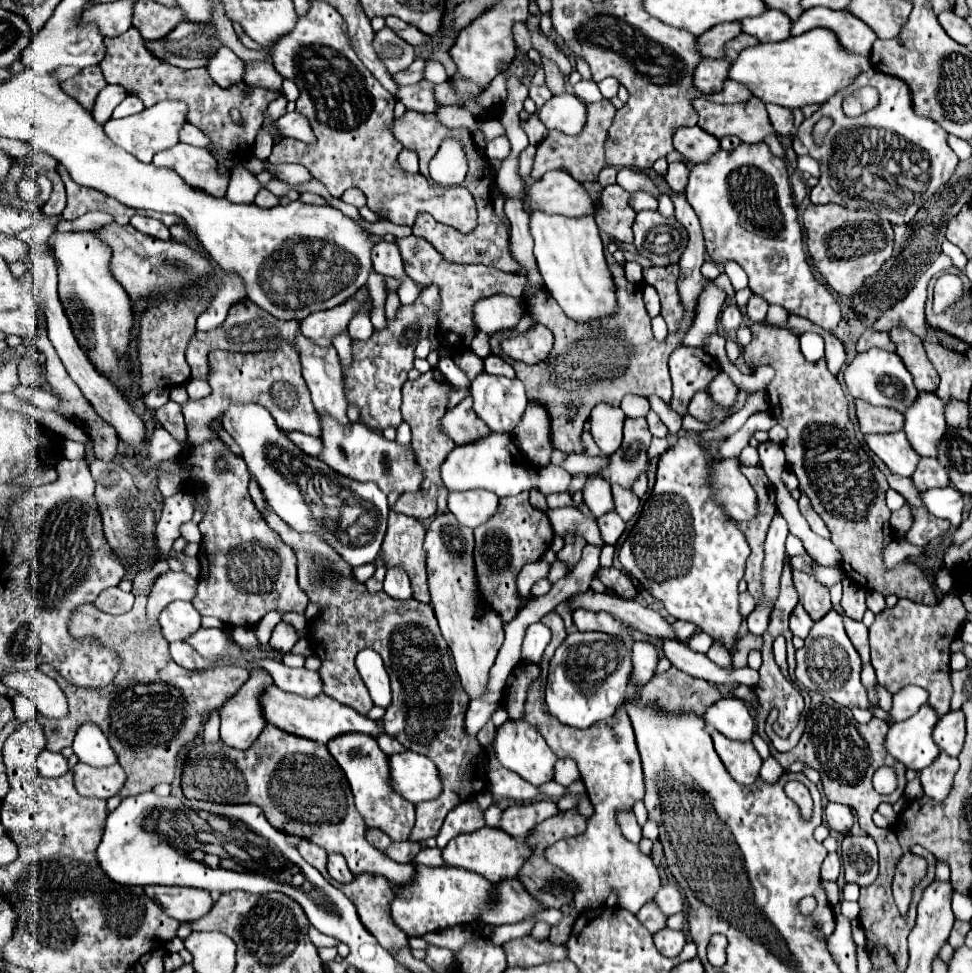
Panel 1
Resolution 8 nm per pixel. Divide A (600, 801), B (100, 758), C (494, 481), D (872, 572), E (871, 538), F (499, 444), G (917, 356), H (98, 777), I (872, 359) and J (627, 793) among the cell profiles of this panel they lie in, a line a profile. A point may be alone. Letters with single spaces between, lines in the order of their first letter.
A J
B
C F
D E
G
H
I

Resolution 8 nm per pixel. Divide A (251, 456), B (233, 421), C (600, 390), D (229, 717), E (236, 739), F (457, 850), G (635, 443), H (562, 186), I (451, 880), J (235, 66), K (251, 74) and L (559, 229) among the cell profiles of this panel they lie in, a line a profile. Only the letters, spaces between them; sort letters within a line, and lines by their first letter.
A B
C
D E
F
G
H
I
J
K
L

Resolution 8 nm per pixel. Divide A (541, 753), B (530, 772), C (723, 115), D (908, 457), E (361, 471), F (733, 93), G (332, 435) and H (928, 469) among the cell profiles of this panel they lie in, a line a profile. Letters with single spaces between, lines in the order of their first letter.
A B
C
D
E G
F
H

